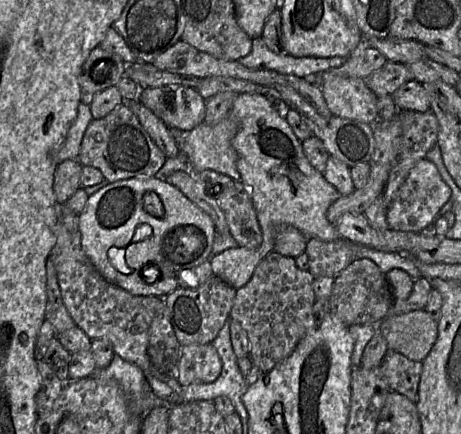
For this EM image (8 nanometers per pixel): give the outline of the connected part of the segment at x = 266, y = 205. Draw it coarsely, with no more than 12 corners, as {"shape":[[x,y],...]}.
{"shape":[[240,93],[231,112],[240,181],[263,241],[212,256],[239,289],[281,225],[340,239],[341,195],[310,164],[272,100]]}

